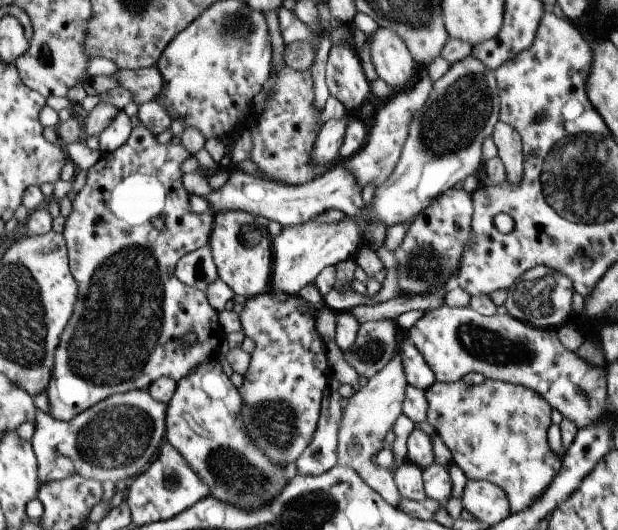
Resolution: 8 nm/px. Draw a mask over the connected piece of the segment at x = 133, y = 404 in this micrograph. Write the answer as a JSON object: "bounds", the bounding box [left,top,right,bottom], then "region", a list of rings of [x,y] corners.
{"bounds":[29,390,166,485],"region":[[[130,390],[123,394],[112,394],[78,413],[68,421],[56,421],[46,412],[35,409],[34,430],[29,442],[37,461],[37,480],[40,485],[51,481],[60,481],[78,474],[89,480],[129,481],[142,473],[150,463],[152,455],[157,453],[160,441],[164,437],[166,404],[153,400],[146,390]]]}

